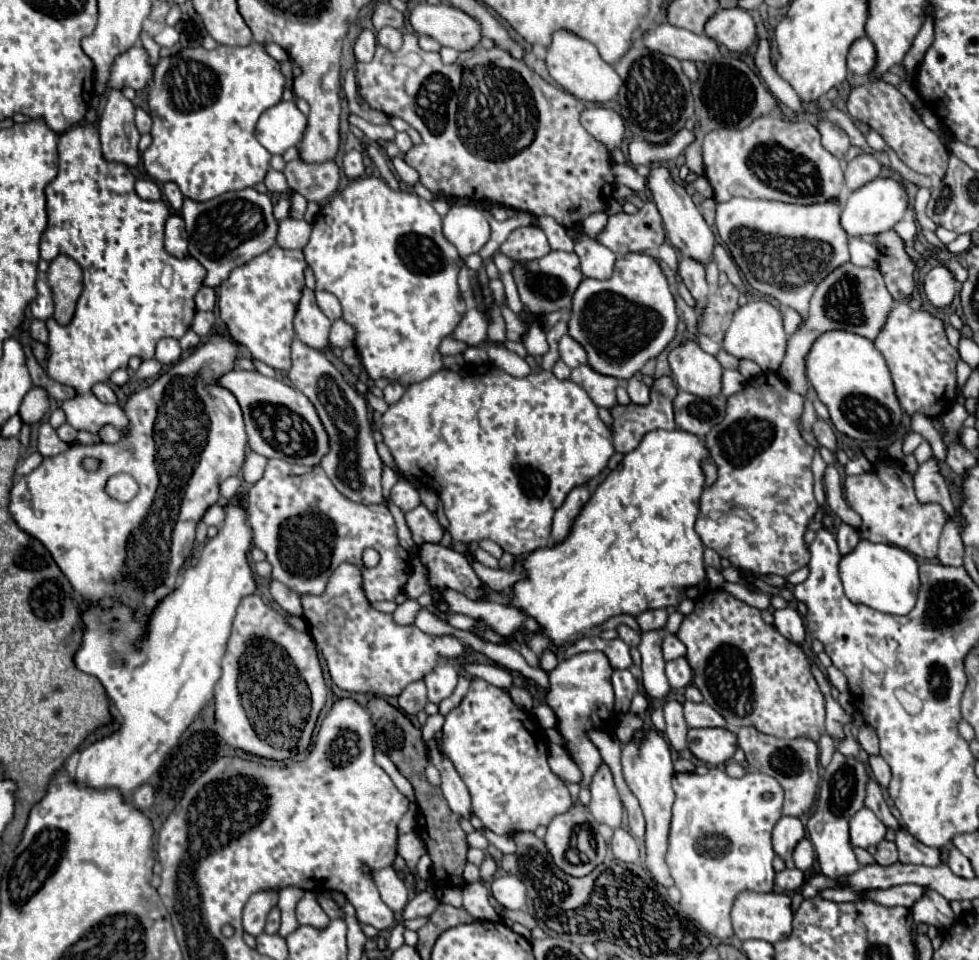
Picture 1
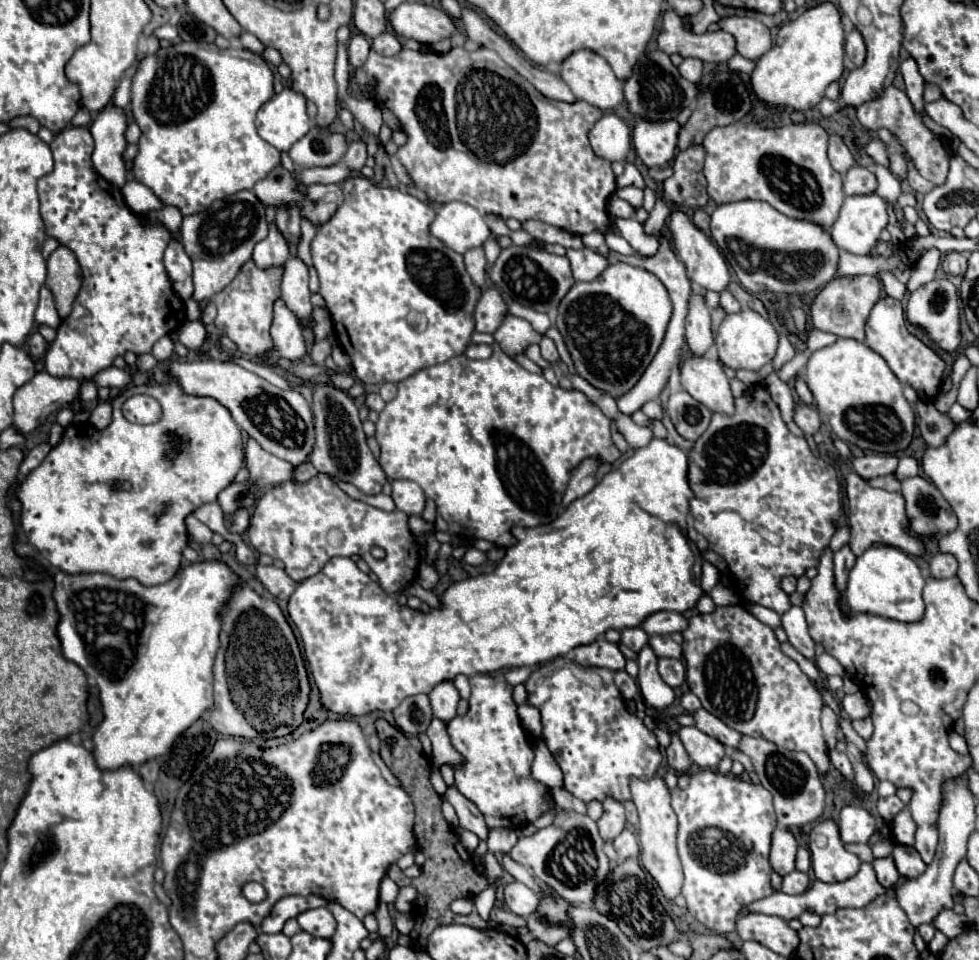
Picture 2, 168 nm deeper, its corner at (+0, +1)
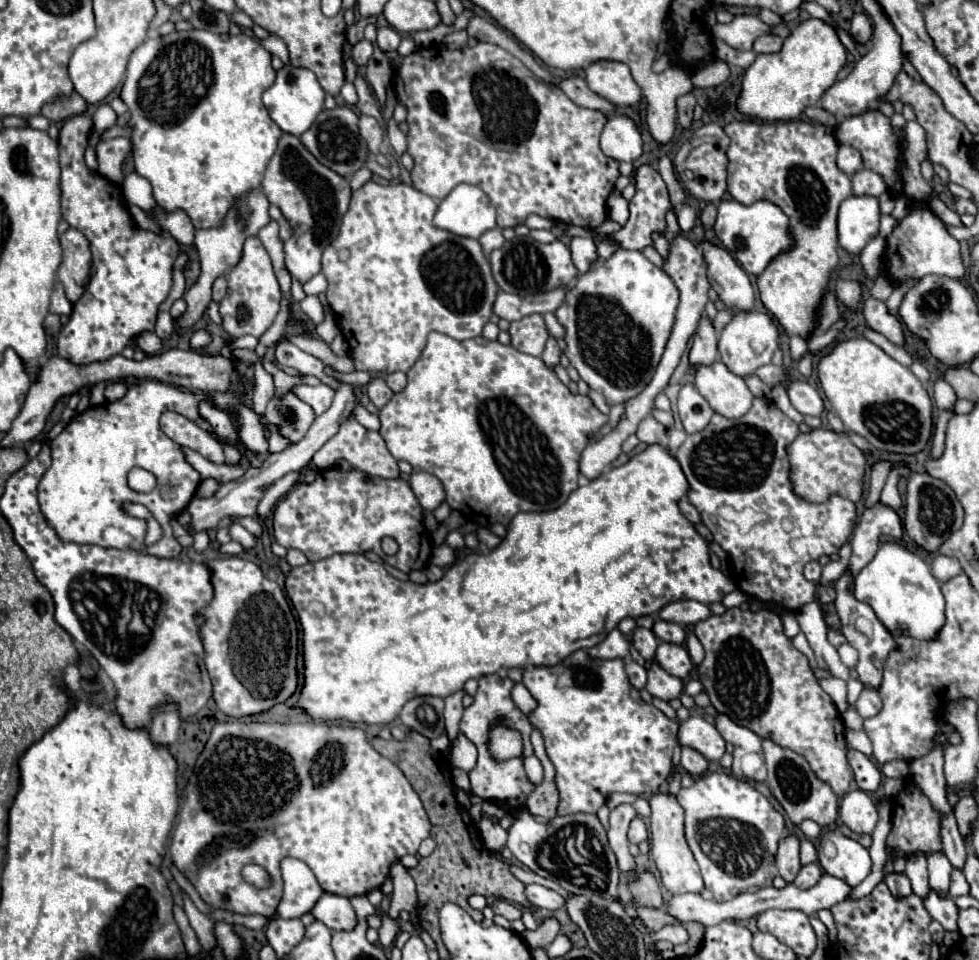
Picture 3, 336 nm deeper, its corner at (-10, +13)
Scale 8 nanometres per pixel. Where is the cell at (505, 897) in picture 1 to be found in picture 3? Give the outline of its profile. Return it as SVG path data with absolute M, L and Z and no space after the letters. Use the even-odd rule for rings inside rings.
M529 884L525 888L525 894L529 898L529 902L537 908L545 908L545 910L559 910L565 906L565 898L559 896L557 892L545 888L545 886L539 886L539 884Z

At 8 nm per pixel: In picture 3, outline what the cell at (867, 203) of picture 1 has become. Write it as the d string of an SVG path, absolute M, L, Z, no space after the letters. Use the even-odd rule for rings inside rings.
M849 196L839 206L839 246L849 254L861 254L865 244L879 234L879 200L873 196Z

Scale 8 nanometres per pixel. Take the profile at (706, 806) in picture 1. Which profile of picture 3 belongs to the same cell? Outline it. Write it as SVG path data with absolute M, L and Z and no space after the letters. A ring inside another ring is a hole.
M707 772L691 788L681 788L677 802L685 810L687 844L701 868L705 888L715 894L717 902L773 884L775 854L785 820L755 786L725 772Z

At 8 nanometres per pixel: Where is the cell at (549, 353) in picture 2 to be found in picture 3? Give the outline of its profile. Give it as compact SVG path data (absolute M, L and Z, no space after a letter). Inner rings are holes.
M553 338L547 340L547 346L545 346L545 352L541 356L541 360L545 362L545 366L549 368L555 368L559 364L559 356L561 356L561 348L557 346L557 342Z

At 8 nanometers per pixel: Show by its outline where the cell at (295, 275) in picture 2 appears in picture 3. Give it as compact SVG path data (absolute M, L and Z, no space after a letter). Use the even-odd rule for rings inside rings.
M283 134L277 144L265 178L263 194L267 200L277 206L283 218L291 224L293 236L283 244L285 248L285 266L299 280L307 282L321 270L321 254L335 240L341 216L345 216L351 200L349 182L337 172L325 168L299 140L299 136Z

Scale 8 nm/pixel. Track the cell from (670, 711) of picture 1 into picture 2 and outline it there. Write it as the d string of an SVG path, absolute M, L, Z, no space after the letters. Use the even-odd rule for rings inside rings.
M669 732L671 734L671 744L667 746L667 762L669 762L669 766L673 768L673 770L677 770L679 774L683 774L683 772L687 772L689 770L689 766L691 766L691 760L689 760L689 756L687 756L687 750L683 748L683 744L681 744L681 740L679 740L679 734L677 732Z

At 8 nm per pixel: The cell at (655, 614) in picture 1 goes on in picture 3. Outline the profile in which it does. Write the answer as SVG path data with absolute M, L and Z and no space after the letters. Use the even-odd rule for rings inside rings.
M677 600L661 608L659 618L675 624L697 624L701 620L707 620L711 616L709 606L697 602L697 600Z

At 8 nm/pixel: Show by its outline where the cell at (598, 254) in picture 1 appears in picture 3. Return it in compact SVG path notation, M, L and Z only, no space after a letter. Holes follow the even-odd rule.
M571 238L571 258L575 268L585 274L597 262L597 248L591 238Z

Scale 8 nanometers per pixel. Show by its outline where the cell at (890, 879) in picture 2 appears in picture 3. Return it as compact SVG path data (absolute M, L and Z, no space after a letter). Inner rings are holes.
M887 874L885 876L885 884L889 888L889 892L897 898L905 898L911 894L911 884L909 884L909 878L905 874Z

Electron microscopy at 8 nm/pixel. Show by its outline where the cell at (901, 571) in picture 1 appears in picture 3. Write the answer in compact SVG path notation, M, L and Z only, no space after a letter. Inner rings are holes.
M881 544L875 558L857 574L853 594L869 604L889 632L901 632L917 640L935 640L945 624L945 602L931 568L899 544Z

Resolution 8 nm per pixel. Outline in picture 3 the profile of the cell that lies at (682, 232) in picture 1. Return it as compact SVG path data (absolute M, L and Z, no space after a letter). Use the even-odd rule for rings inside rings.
M703 242L701 248L709 266L707 278L719 300L731 310L751 312L755 308L755 290L747 272L725 248L713 246L709 242Z

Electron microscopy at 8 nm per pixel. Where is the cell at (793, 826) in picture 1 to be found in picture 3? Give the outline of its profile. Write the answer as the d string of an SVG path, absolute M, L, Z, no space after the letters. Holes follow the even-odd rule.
M787 836L785 840L781 840L779 844L779 850L777 850L777 868L779 868L779 874L781 878L791 884L801 868L801 862L799 862L799 840L795 836Z

